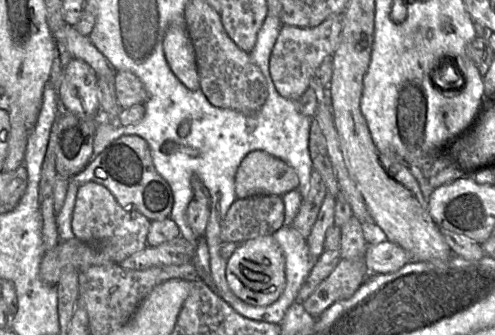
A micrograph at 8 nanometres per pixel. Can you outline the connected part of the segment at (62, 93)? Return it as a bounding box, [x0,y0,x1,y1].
[59,58,101,119]

